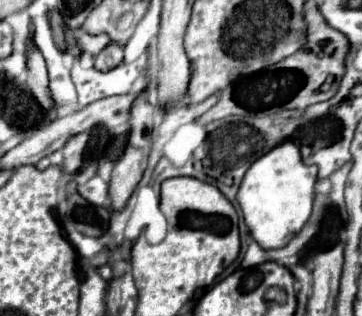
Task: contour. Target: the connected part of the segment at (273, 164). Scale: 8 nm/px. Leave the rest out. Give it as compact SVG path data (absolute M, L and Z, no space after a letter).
M292 141L282 143L250 165L238 191L238 203L254 241L262 249L282 249L294 235L302 231L312 213L316 173L318 167L306 165L300 149Z

